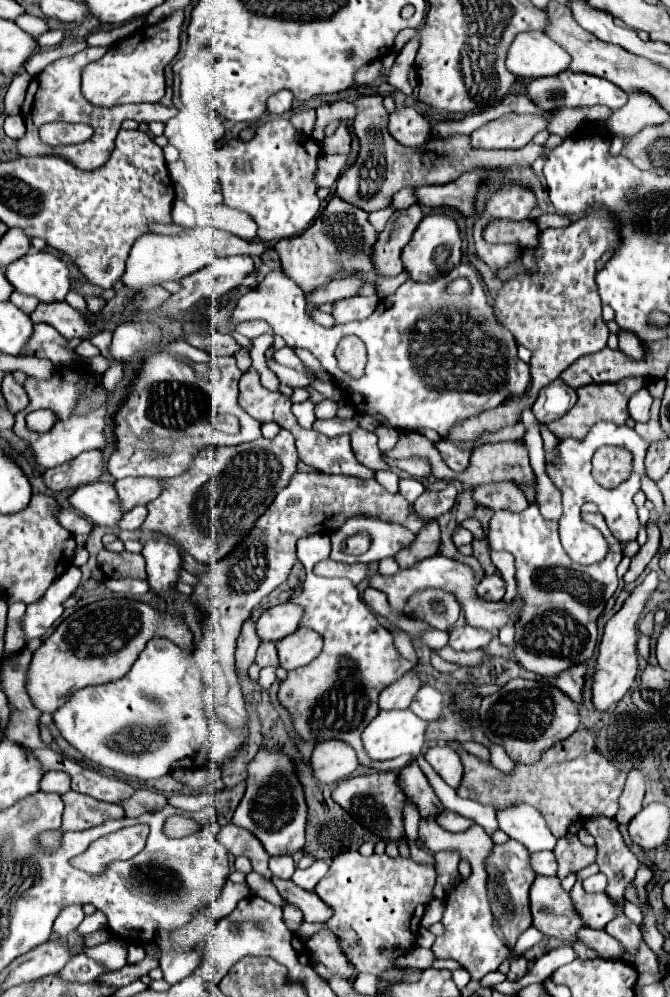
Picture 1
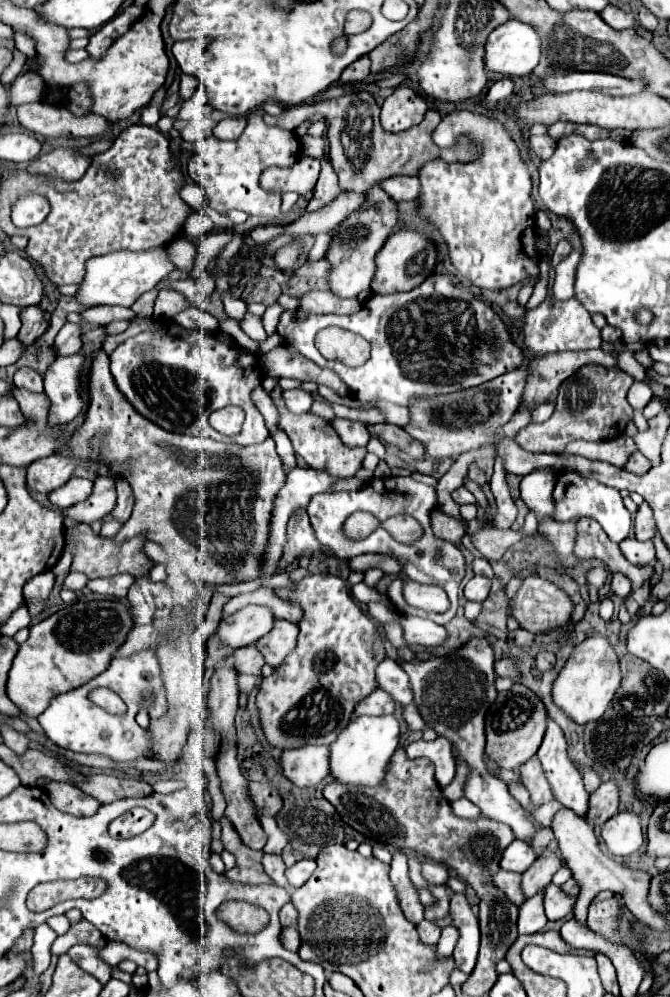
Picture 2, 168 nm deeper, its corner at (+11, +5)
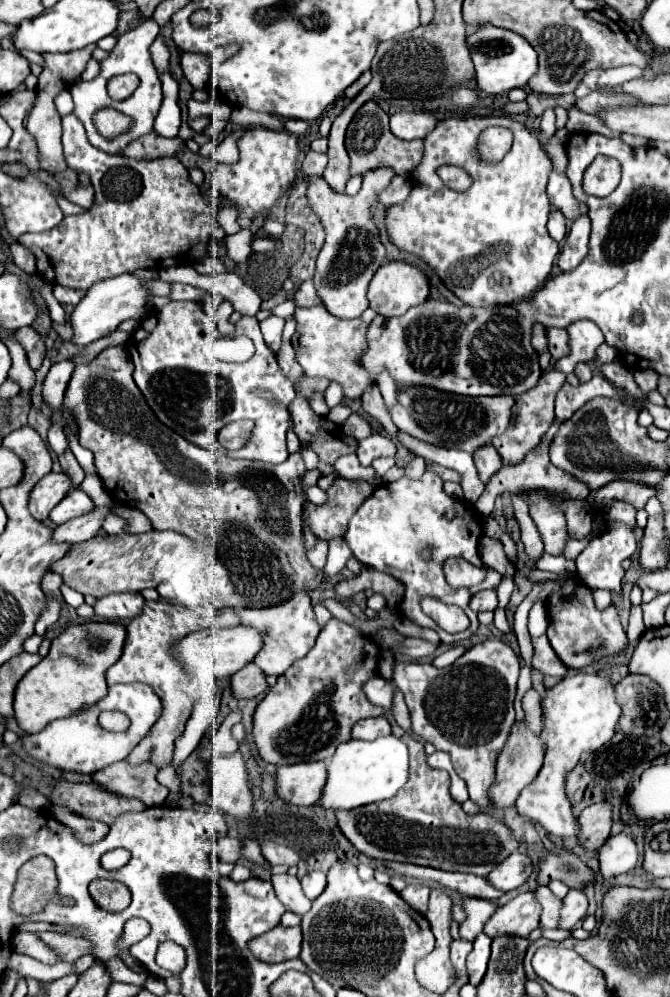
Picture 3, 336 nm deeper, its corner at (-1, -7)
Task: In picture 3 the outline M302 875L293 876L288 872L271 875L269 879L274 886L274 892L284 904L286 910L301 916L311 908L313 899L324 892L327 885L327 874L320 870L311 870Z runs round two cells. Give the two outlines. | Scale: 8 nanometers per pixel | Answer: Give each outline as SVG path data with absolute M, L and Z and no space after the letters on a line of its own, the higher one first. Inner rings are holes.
M311 870L304 873L308 875L304 875L304 877L303 873L300 875L303 893L306 895L307 899L317 899L326 888L327 874L320 870Z
M287 872L282 875L271 875L269 880L286 910L299 916L310 910L312 900L307 899L303 893L300 875L293 876Z

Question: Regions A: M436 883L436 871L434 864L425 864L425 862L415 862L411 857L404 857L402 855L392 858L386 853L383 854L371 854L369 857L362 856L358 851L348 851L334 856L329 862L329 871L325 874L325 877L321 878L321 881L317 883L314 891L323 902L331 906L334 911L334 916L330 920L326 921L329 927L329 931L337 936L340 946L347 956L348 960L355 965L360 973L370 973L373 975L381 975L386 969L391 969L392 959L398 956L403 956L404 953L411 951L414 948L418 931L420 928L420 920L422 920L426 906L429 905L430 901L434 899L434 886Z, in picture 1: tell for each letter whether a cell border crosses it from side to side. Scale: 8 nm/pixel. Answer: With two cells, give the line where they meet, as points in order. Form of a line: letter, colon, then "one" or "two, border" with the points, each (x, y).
A: one

